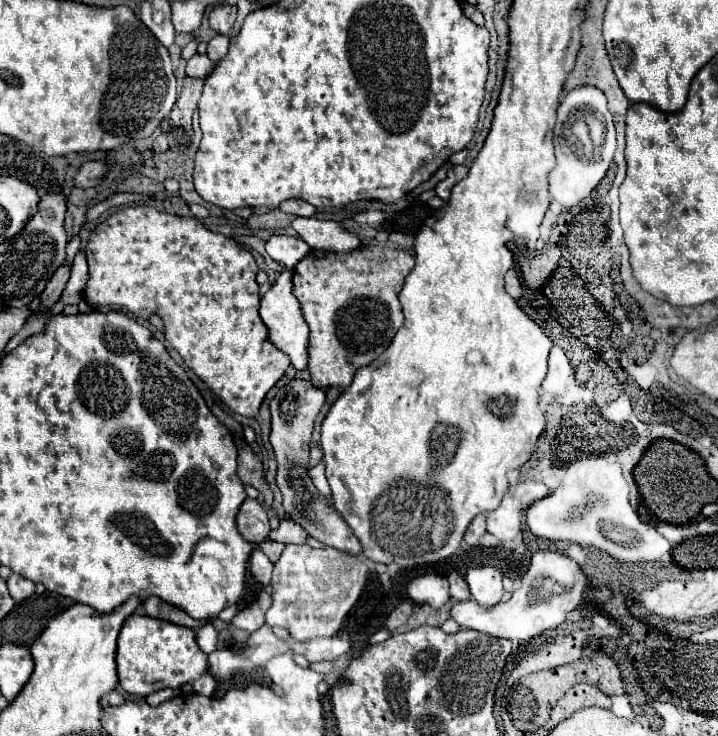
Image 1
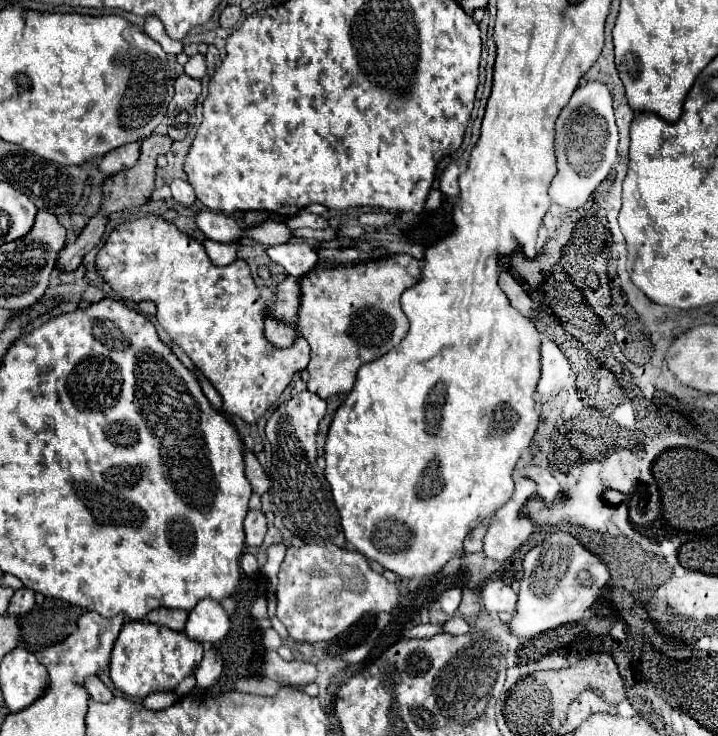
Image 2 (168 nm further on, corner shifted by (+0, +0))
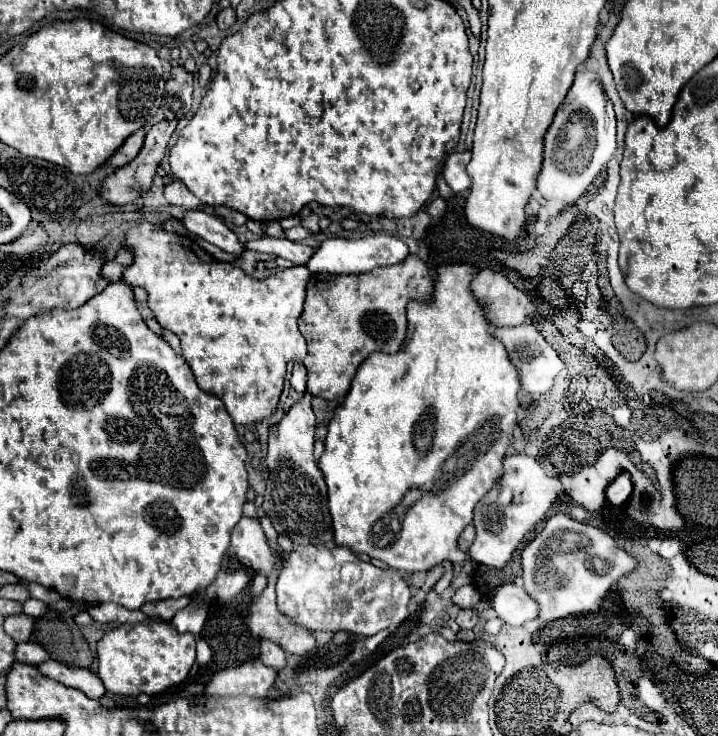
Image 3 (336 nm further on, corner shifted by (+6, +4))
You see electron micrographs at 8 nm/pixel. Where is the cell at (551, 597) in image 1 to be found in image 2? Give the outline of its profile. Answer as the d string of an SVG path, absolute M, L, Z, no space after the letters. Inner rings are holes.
M553 532L523 558L517 610L507 626L519 638L535 638L547 630L555 630L555 650L565 648L579 640L581 610L587 610L599 600L609 580L609 570L601 558L585 550L571 534Z

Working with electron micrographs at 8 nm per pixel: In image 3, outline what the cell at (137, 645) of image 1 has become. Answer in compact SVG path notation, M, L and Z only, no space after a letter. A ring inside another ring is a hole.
M167 622L121 624L97 642L97 662L97 676L109 692L121 696L153 696L187 678L195 664L195 638L189 632L177 632L177 628Z

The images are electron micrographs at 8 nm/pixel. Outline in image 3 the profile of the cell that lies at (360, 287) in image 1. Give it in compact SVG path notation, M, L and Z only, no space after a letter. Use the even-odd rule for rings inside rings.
M407 256L401 264L375 268L363 274L311 274L307 284L305 308L299 318L299 330L309 346L307 358L303 360L309 372L307 392L325 400L341 400L347 396L359 364L369 354L399 352L407 332L407 304L413 300L421 300L421 294L427 294L433 300L433 280L427 272L425 262L419 256Z

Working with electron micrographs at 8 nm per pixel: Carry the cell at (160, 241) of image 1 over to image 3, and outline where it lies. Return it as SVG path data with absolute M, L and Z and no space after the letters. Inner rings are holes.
M141 224L127 232L125 244L135 250L135 262L125 268L123 280L149 292L149 308L155 320L179 336L187 360L201 390L219 396L235 424L253 424L269 418L283 392L287 362L303 360L307 344L297 328L303 310L305 286L311 272L305 266L291 266L283 272L255 280L233 264L217 262L193 238L165 232L159 224Z

